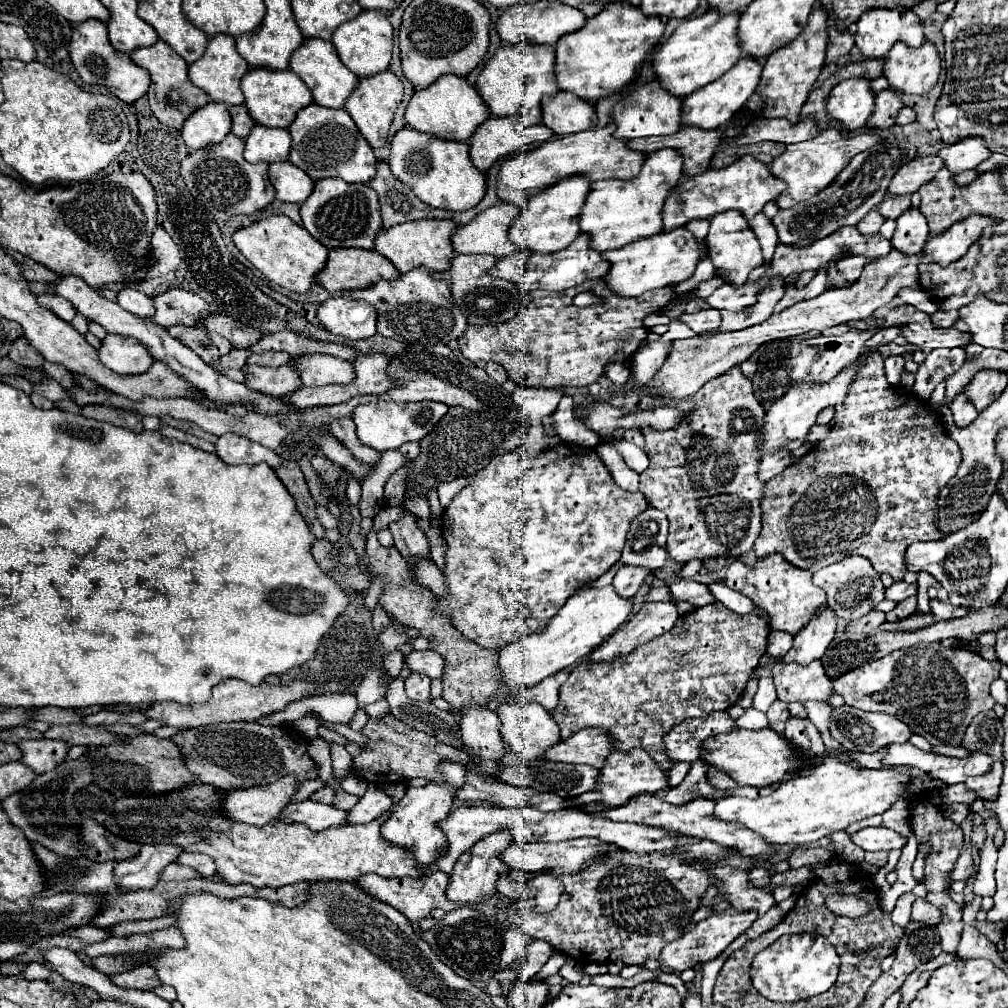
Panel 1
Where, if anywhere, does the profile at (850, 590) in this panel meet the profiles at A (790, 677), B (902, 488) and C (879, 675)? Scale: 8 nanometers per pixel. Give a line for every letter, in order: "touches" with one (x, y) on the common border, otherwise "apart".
A: apart
B: touches (850, 556)
C: apart

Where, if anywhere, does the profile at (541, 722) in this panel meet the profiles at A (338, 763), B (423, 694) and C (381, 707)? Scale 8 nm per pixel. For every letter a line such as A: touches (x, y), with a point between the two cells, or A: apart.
A: apart
B: apart
C: apart

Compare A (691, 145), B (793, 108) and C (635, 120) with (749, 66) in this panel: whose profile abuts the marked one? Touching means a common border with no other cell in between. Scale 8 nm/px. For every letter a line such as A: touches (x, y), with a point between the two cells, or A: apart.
A: touches (702, 128)
B: touches (756, 86)
C: touches (681, 111)

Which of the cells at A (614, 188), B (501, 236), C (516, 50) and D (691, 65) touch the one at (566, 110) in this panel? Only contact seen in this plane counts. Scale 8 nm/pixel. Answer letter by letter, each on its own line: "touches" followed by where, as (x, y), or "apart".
A: apart
B: apart
C: touches (541, 107)
D: apart

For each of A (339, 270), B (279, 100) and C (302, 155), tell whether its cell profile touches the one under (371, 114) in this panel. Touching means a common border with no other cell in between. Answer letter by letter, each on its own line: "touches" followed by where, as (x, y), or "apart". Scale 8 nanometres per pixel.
A: apart
B: apart
C: touches (358, 128)

